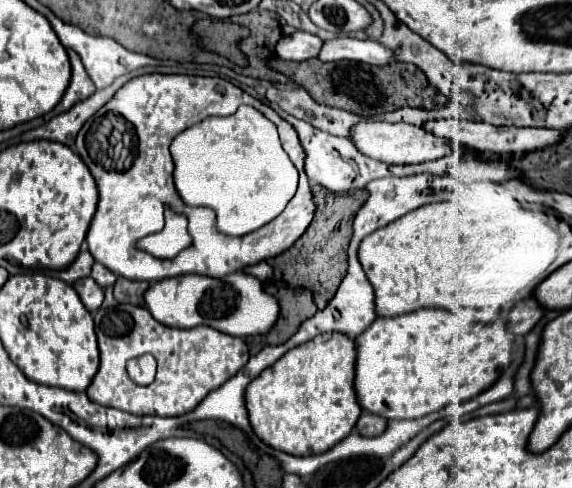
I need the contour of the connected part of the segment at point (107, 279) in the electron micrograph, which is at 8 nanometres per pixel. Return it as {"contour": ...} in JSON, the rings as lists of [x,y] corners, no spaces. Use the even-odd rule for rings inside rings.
{"contour":[[[94,263],[94,267],[92,267],[92,277],[94,277],[94,281],[96,281],[100,287],[114,285],[114,281],[116,281],[116,275],[114,275],[110,269],[106,269],[104,265],[100,265],[100,263]]]}

